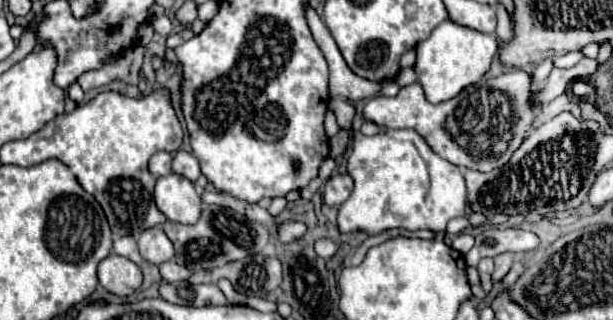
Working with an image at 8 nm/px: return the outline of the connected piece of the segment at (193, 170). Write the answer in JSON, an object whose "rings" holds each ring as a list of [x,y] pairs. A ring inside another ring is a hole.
{"rings":[[[177,151],[175,159],[173,159],[173,171],[191,179],[191,181],[197,181],[201,175],[197,157],[193,153],[187,153],[187,151]]]}

